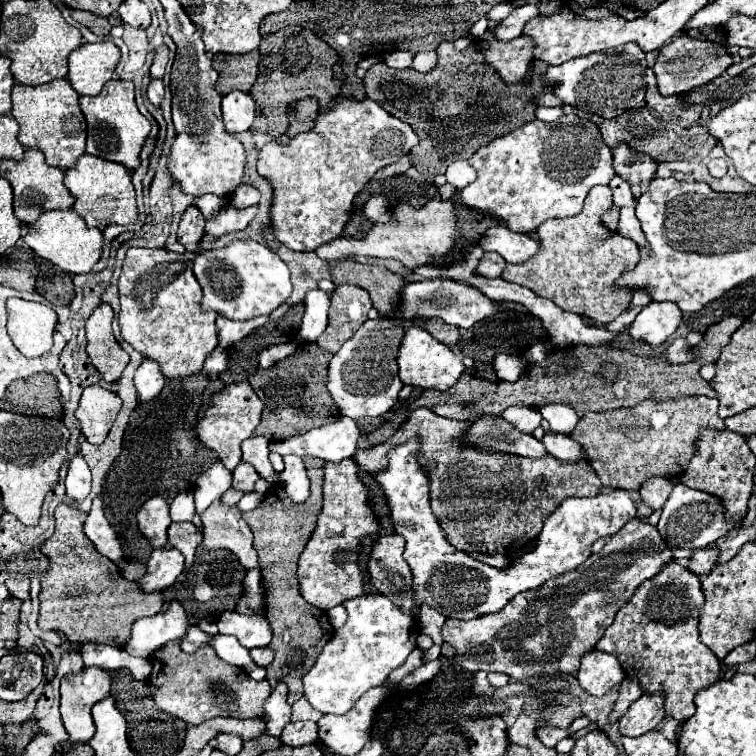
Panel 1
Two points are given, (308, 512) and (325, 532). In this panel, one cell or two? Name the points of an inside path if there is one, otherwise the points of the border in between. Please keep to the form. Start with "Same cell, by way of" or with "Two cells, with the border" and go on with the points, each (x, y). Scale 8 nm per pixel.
Two cells, with the border (325, 461), (322, 511), (318, 516), (317, 526), (310, 541), (306, 544), (302, 554), (300, 554), (297, 569), (298, 580)

